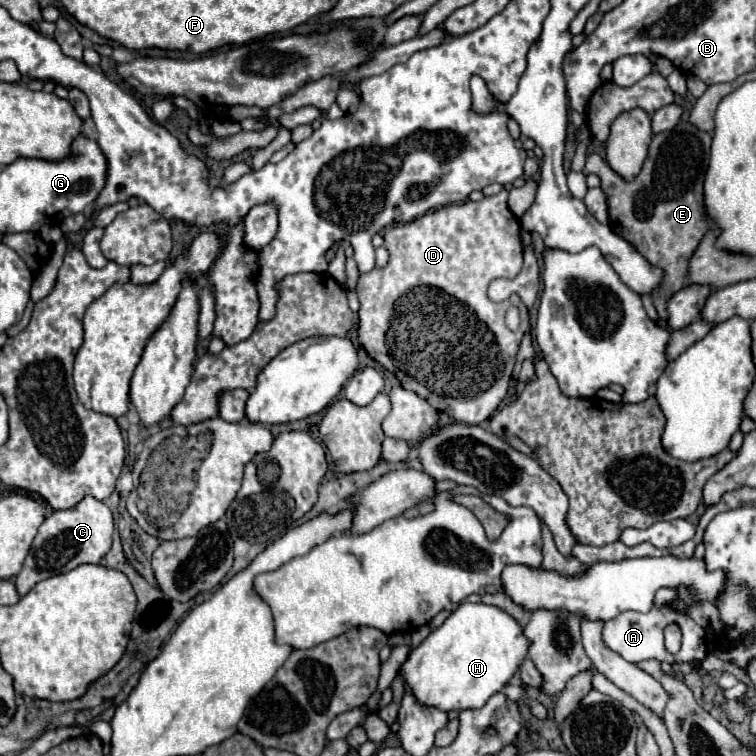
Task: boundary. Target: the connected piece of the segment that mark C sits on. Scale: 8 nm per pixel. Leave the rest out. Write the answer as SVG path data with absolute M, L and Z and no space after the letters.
M86 496L74 508L52 512L42 522L32 542L30 554L20 574L16 576L16 588L20 596L28 594L38 582L70 572L80 564L98 564L112 546L112 532L114 532L114 522L112 522L110 508L92 496Z

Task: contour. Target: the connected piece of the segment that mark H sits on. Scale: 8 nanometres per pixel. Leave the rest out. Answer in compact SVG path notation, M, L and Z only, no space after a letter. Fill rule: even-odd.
M460 604L446 622L434 630L408 660L400 666L406 690L412 690L420 702L440 706L440 710L480 708L492 694L502 690L520 668L530 648L522 626L502 608L488 604Z

